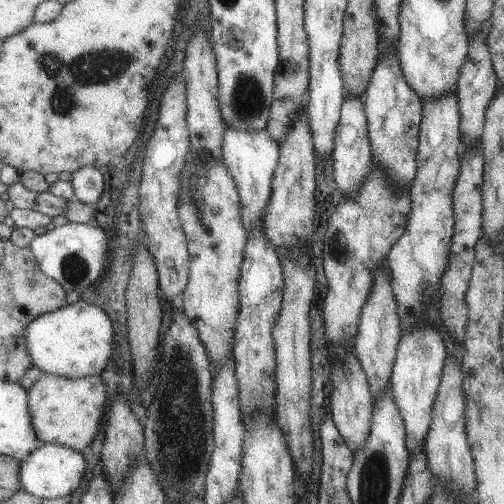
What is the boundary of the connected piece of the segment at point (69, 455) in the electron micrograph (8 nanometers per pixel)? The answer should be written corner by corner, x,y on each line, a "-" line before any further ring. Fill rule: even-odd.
45,443
40,444
25,460
19,461
19,470
17,470
17,482
20,484
20,490
27,492
41,499
55,499
68,497
81,484
85,470
85,460
79,452
71,450
65,446

